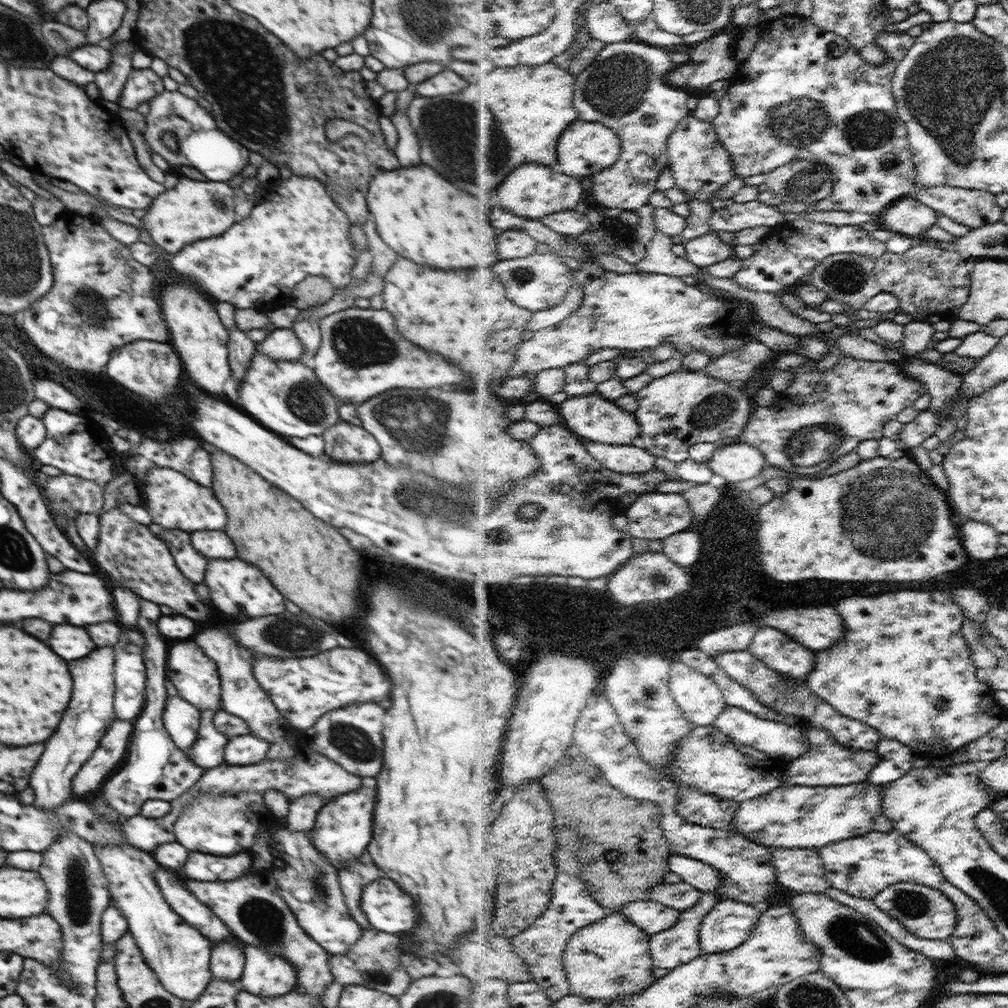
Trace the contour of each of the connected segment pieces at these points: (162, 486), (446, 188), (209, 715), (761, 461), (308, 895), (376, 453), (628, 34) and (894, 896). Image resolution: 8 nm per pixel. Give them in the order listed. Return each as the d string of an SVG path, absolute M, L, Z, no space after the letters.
M151 468L145 482L137 483L142 492L141 504L149 512L152 522L163 528L178 528L194 533L196 530L224 530L226 512L214 498L210 488L204 488L177 470Z
M417 164L392 171L381 171L369 182L365 202L381 239L400 257L440 270L494 266L500 262L498 230L492 226L490 220L492 198L470 196L464 190L458 190L430 166Z
M222 704L214 711L202 711L196 742L191 746L191 762L204 770L222 765L224 749L229 741L219 730L215 729L213 716L222 711Z
M736 442L720 447L709 465L716 474L736 482L746 472L751 472L749 476L762 472L766 460L767 456L759 447L746 442Z
M291 827L278 828L274 833L274 842L270 842L270 850L272 856L276 858L272 862L270 870L271 875L276 879L279 886L279 895L284 902L288 904L290 910L293 910L299 926L306 932L309 938L318 942L320 946L324 946L330 954L342 954L346 952L362 934L362 928L350 918L346 904L344 904L344 896L339 885L339 869L332 866L329 860L312 844L311 830L291 830Z
M340 420L322 436L326 442L324 452L338 462L374 462L381 457L378 441L360 426Z
M612 1L589 5L585 15L588 30L594 39L600 39L610 44L634 37L634 26L628 23L628 19L620 13L618 6Z
M917 882L889 886L875 899L879 908L898 918L914 934L922 939L947 941L958 928L958 912L955 904L943 891Z

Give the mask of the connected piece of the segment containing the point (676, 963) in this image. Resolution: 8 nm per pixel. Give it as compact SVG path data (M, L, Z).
M704 891L703 900L695 909L683 912L679 925L652 936L651 950L656 968L671 971L679 969L705 953L701 943L701 930L704 920L719 903L718 895Z

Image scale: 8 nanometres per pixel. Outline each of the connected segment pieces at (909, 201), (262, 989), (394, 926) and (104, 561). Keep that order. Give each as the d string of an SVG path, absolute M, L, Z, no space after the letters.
M917 196L910 197L898 200L887 210L885 227L896 234L920 236L937 224L937 218L938 213L927 203L921 203Z
M245 944L243 952L245 966L242 977L238 980L242 991L264 998L288 994L295 988L297 984L296 967L292 967L292 963L288 963L286 958L282 958L279 954L272 954L270 950L264 950L262 946Z
M382 878L362 889L362 912L370 926L380 932L404 932L418 922L416 906L392 880Z
M119 507L99 515L99 543L94 550L96 570L107 575L114 585L130 589L138 597L157 605L170 606L190 620L206 620L208 606L198 600L194 582L188 580L174 563L172 553L162 539L144 526L134 522Z

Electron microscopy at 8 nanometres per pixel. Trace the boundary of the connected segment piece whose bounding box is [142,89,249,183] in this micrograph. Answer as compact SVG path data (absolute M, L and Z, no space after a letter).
M164 89L164 92L151 98L148 104L146 130L142 134L150 148L171 166L196 168L208 181L226 183L249 164L249 150L222 132L214 124L213 116L196 100L179 91Z

